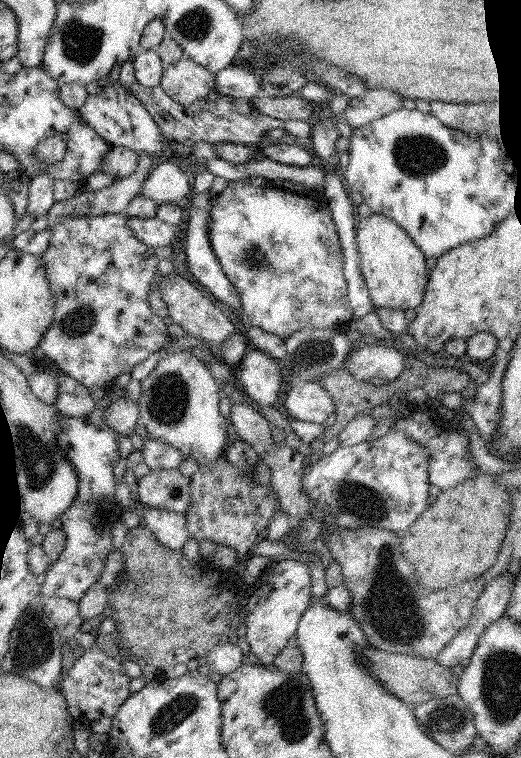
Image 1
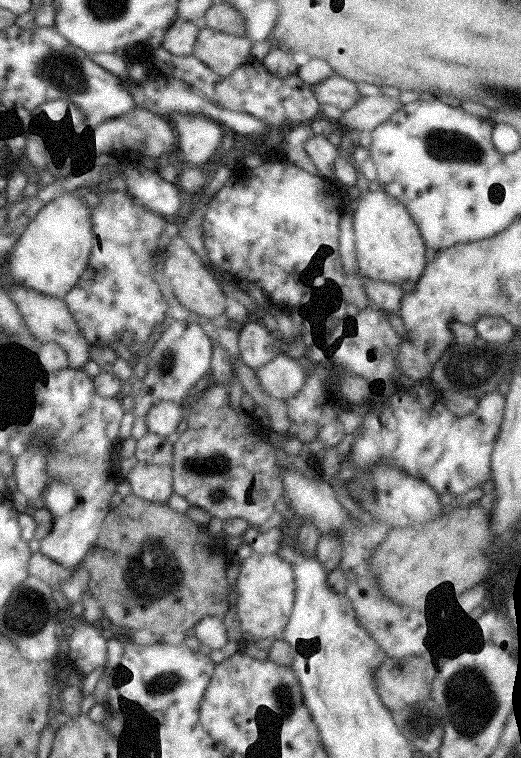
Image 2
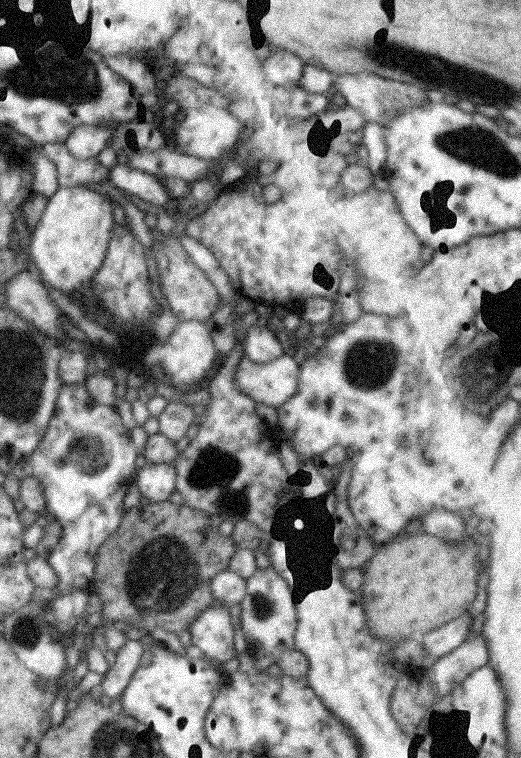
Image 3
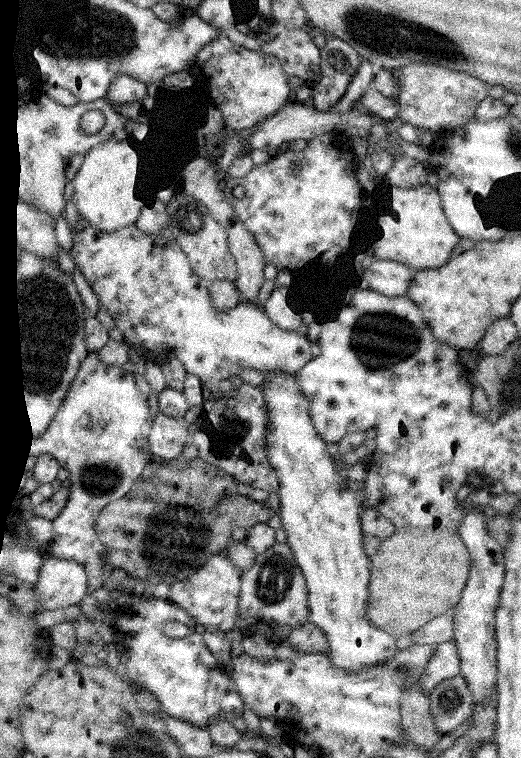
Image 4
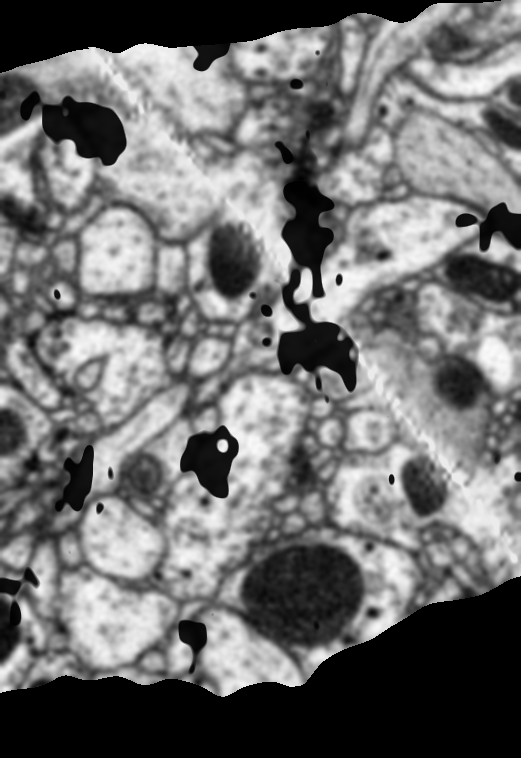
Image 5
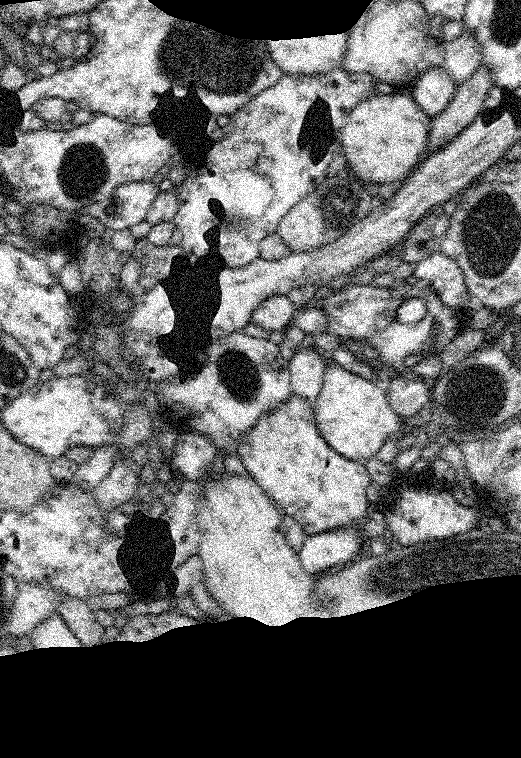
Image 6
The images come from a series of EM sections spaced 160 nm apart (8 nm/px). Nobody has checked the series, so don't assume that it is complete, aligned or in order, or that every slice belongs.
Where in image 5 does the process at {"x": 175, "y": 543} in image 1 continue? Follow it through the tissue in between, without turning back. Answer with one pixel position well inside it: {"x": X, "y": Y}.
{"x": 369, "y": 431}

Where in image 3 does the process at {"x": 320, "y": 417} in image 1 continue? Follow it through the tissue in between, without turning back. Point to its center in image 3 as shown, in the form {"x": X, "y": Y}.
{"x": 272, "y": 384}

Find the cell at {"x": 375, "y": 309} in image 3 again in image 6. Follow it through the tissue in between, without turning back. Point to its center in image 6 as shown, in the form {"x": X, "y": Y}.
{"x": 306, "y": 370}

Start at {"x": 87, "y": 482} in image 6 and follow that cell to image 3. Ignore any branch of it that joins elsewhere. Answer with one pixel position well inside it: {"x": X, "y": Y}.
{"x": 409, "y": 451}

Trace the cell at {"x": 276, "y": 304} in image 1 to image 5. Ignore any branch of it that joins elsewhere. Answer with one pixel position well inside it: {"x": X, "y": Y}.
{"x": 135, "y": 367}

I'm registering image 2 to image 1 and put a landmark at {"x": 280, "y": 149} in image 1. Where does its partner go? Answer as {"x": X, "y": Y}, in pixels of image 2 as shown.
{"x": 304, "y": 131}

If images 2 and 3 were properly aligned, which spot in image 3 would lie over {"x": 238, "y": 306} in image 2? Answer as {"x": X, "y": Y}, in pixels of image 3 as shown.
{"x": 242, "y": 312}

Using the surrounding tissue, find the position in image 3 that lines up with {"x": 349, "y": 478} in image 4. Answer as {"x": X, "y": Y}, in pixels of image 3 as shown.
{"x": 338, "y": 503}

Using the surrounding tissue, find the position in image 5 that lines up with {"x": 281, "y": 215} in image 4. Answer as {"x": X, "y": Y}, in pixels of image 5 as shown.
{"x": 128, "y": 382}

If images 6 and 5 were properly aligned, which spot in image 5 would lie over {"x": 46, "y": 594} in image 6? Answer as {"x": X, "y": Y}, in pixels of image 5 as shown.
{"x": 400, "y": 39}

